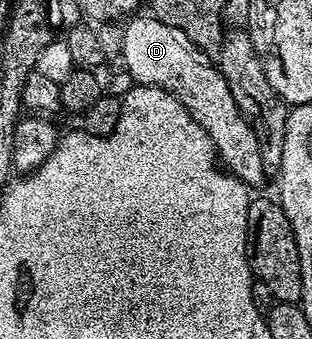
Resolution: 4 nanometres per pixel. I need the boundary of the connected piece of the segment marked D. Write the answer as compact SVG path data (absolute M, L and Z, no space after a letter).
M152 16L141 17L130 17L123 26L119 58L125 61L132 81L142 86L158 86L173 94L213 141L220 165L246 186L256 188L267 177L267 171L259 156L259 142L255 140L253 127L235 104L235 96L231 96L227 80L223 80L216 65L199 52L199 48L195 48L179 28L163 24Z

